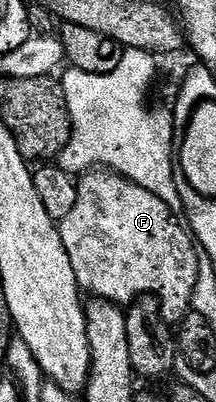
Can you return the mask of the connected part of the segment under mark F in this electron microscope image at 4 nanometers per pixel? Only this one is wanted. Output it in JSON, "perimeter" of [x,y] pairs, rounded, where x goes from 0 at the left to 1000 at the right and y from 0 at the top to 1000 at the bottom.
{"perimeter":[[[417,425],[361,450],[352,515],[333,515],[315,545],[282,550],[269,572],[296,624],[315,624],[315,644],[333,644],[366,711],[403,731],[551,764],[597,764],[644,744],[708,741],[750,761],[755,791],[824,803],[884,776],[898,756],[926,637],[866,562],[824,547],[759,495],[704,485],[704,475],[611,455],[588,440],[505,425]]]}

